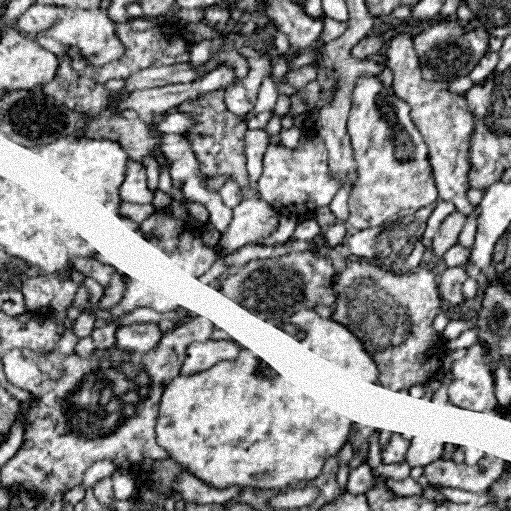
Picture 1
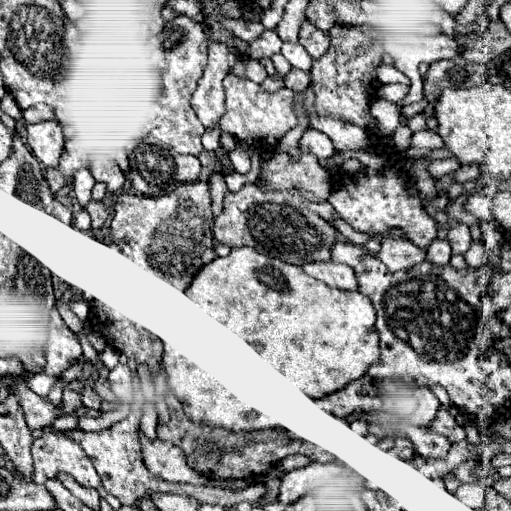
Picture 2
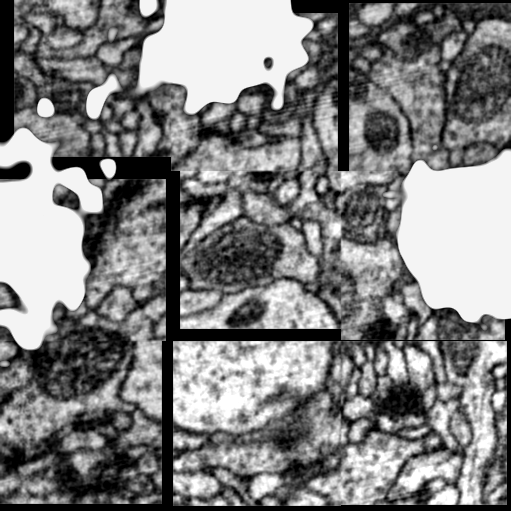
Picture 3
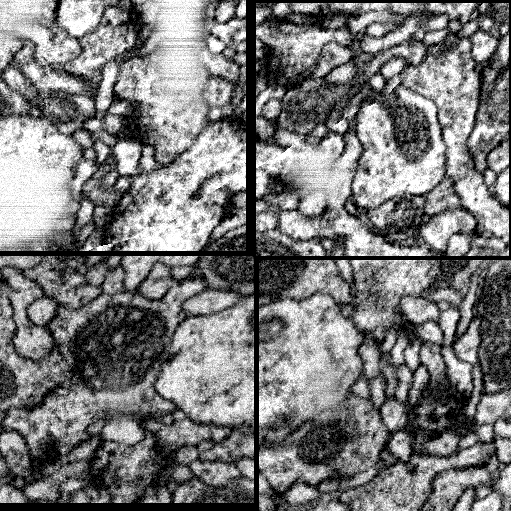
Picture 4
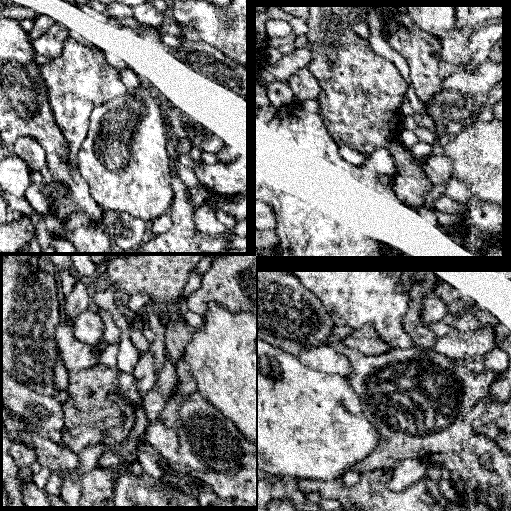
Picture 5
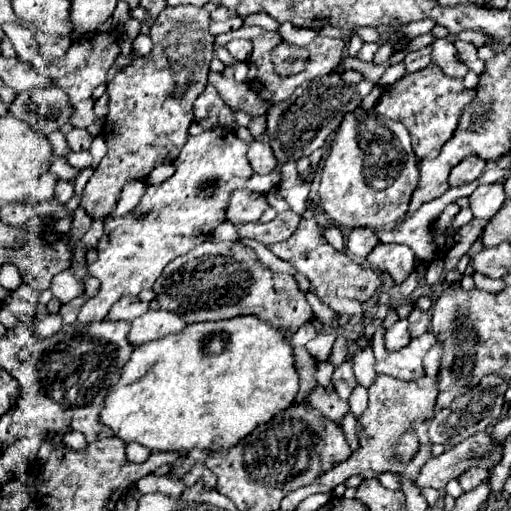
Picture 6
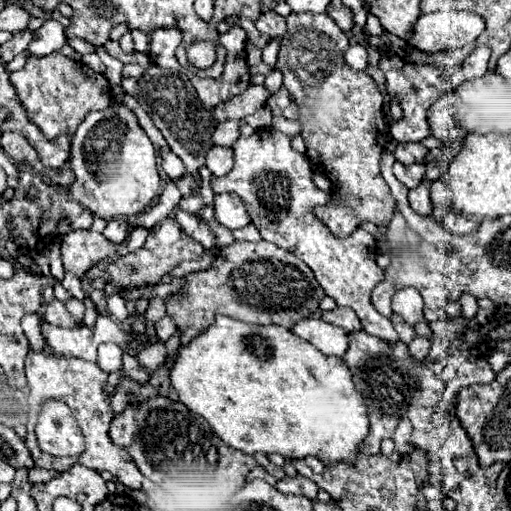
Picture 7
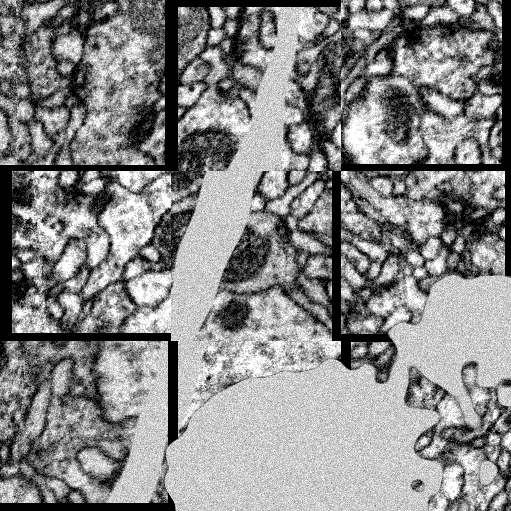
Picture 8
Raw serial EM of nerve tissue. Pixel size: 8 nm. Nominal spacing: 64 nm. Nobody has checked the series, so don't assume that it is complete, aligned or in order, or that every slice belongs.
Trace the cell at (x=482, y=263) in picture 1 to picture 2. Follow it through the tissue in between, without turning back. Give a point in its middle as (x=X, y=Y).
(x=45, y=139)

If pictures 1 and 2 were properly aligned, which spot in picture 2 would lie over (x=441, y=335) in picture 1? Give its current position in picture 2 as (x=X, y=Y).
(x=86, y=302)

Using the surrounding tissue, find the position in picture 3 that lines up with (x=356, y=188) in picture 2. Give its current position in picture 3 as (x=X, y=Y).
(x=155, y=235)

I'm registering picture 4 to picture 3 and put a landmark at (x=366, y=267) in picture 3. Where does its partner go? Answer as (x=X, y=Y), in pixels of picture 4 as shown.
(x=411, y=273)

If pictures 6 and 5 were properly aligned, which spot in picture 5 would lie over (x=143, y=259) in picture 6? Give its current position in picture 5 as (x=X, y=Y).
(x=348, y=292)

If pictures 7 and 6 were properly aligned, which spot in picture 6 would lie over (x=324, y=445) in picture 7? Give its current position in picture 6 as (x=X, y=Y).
(x=137, y=438)

